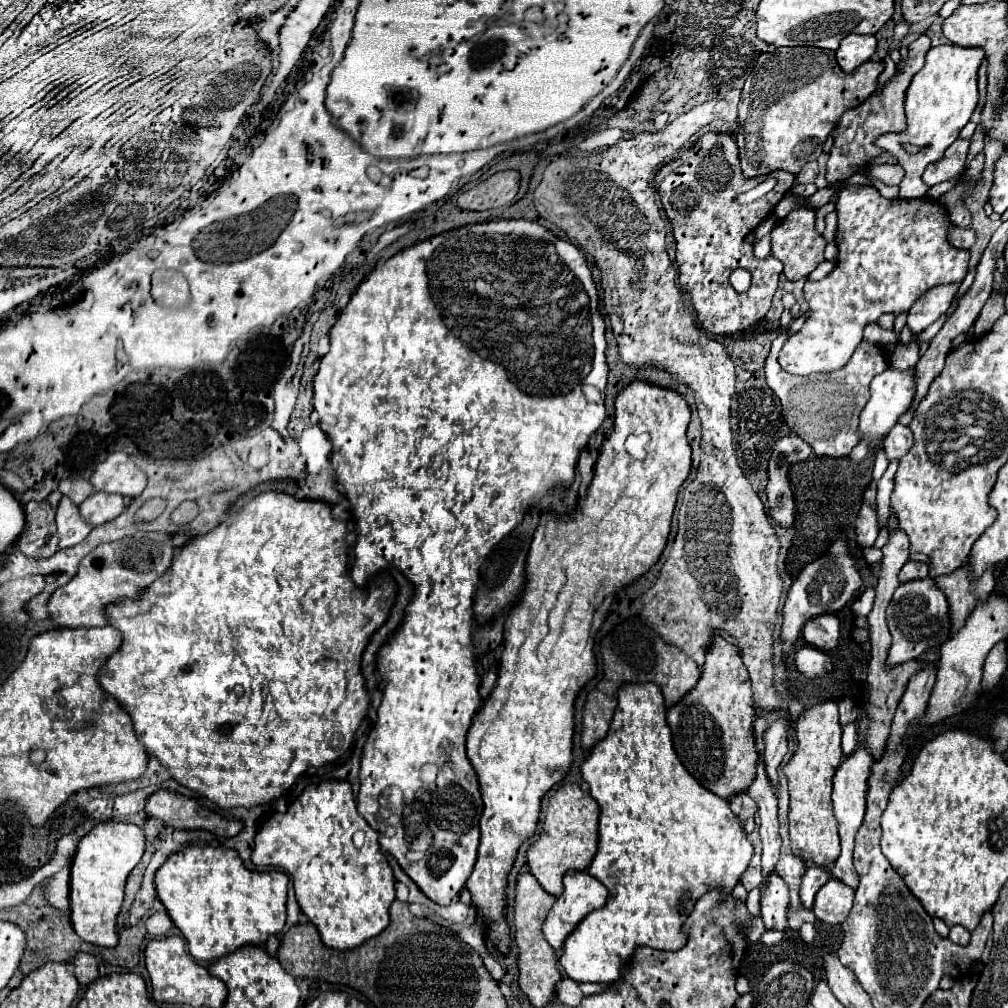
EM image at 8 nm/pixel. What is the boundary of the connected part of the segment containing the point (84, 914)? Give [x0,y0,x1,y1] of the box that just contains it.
[70,821,142,947]

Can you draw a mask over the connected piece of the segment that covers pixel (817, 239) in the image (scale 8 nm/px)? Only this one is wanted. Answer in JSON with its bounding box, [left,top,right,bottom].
[772,203,826,281]

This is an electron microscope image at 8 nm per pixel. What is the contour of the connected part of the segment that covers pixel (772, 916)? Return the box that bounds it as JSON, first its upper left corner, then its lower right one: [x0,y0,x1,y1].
[760,871,788,931]

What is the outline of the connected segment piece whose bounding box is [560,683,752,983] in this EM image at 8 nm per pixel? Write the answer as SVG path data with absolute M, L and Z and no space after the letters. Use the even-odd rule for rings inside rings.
M624 683L618 691L618 705L614 711L614 717L610 721L610 729L606 739L598 741L590 755L586 757L586 761L580 767L584 781L590 785L590 795L598 801L600 805L600 823L598 823L598 851L588 867L588 873L594 875L600 883L604 883L610 891L608 901L604 907L592 911L590 915L586 915L574 929L574 933L570 933L570 937L566 937L564 947L562 947L562 955L560 955L560 967L564 969L566 977L570 977L576 983L612 983L620 977L622 967L630 961L632 953L636 947L640 945L648 945L652 949L680 949L686 943L686 935L682 933L682 923L684 919L690 915L690 911L694 909L694 903L708 891L714 887L724 887L726 893L732 891L732 887L738 883L740 875L746 871L750 857L752 857L752 845L744 833L744 827L740 825L738 817L732 813L730 805L726 799L714 795L712 791L708 791L704 785L700 785L688 771L686 767L680 763L674 745L672 745L672 733L670 733L670 725L666 721L666 705L664 705L664 697L662 691L656 683Z

